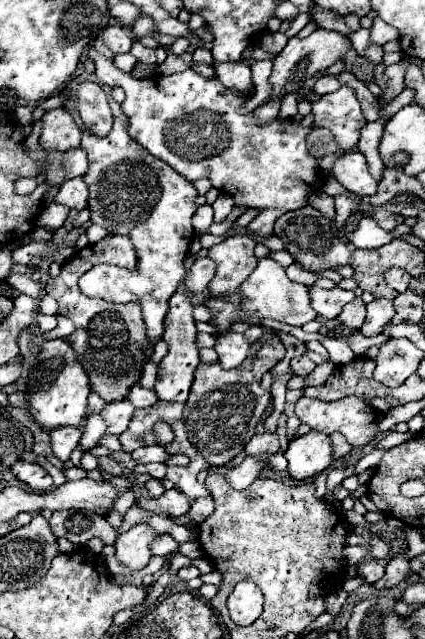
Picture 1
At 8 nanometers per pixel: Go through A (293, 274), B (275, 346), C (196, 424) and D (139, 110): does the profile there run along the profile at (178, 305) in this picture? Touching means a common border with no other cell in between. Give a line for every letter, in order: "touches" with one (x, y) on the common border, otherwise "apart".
A: apart
B: apart
C: touches (192, 383)
D: apart

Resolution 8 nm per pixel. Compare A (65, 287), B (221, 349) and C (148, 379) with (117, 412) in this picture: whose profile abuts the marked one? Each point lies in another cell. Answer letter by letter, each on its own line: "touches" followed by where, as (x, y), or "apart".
A: touches (116, 400)
B: apart
C: apart

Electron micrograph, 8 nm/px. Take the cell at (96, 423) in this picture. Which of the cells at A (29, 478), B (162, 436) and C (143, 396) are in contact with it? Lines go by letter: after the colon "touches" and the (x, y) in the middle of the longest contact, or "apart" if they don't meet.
A: apart
B: apart
C: apart

